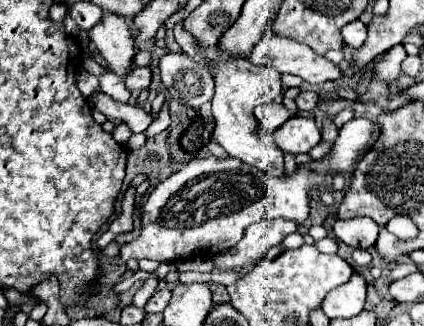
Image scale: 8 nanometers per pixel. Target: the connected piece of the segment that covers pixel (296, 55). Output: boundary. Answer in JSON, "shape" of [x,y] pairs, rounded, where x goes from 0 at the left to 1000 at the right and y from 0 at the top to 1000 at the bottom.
{"shape":[[[623,107],[618,126],[599,144],[590,187],[604,199],[642,199],[660,224],[703,230],[736,261],[792,248],[807,236],[807,218],[792,193],[745,169],[726,138],[651,107]]]}

